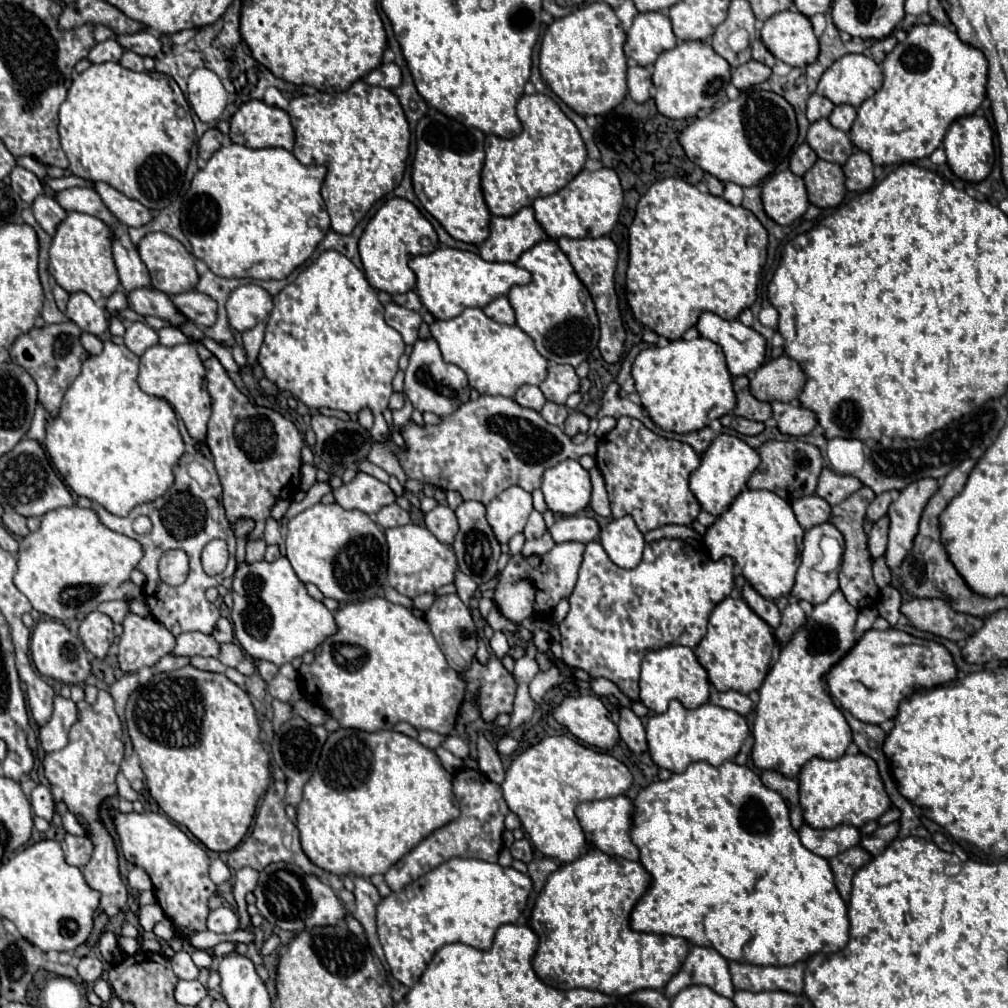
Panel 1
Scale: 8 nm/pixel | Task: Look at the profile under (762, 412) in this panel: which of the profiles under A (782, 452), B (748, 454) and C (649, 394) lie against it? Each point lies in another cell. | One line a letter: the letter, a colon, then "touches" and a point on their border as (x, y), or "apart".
A: apart
B: apart
C: touches (734, 395)

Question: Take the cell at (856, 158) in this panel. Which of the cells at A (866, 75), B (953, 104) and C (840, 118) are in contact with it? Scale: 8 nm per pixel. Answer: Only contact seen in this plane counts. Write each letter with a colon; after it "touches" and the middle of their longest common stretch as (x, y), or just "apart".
A: apart
B: touches (867, 154)
C: apart

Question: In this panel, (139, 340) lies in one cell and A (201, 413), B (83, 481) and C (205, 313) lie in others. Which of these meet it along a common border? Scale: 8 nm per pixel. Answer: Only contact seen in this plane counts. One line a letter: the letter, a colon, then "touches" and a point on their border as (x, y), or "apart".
A: touches (148, 348)
B: touches (130, 350)
C: apart

